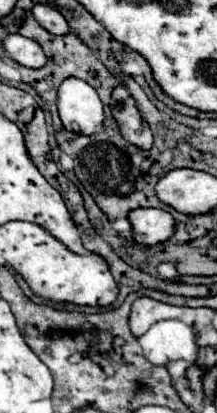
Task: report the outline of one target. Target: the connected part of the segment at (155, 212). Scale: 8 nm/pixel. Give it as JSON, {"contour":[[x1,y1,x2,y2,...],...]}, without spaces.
{"contour":[[135,208,129,214,133,240,143,246,167,242,175,230,175,220,169,212,159,208]]}

